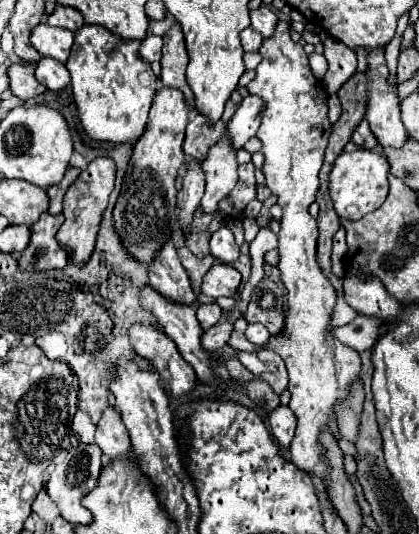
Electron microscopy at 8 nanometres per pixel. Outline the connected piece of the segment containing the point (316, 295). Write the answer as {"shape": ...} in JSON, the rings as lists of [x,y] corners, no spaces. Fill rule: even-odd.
{"shape":[[[277,22],[275,32],[271,38],[263,40],[263,46],[259,50],[263,56],[261,64],[255,68],[257,76],[255,80],[249,82],[247,90],[251,94],[257,94],[265,100],[265,110],[263,110],[263,122],[257,132],[257,138],[263,142],[263,154],[265,154],[265,164],[263,164],[263,174],[267,180],[267,186],[271,192],[279,198],[279,206],[283,208],[283,218],[281,218],[281,232],[279,232],[279,254],[281,260],[277,264],[281,282],[287,288],[287,316],[285,316],[285,328],[279,334],[273,334],[265,346],[258,346],[249,342],[244,333],[233,330],[228,345],[233,349],[248,352],[257,352],[259,349],[273,350],[277,352],[283,362],[287,364],[289,372],[289,392],[291,392],[291,402],[289,408],[297,416],[297,430],[293,444],[289,448],[291,452],[291,462],[307,472],[309,476],[315,476],[323,480],[325,484],[329,482],[329,472],[331,464],[325,458],[325,448],[321,448],[319,436],[323,428],[331,426],[331,420],[335,418],[335,404],[345,402],[351,392],[351,384],[359,380],[359,370],[361,370],[361,358],[359,352],[341,340],[333,336],[333,326],[331,326],[331,314],[337,304],[337,292],[331,286],[329,278],[323,274],[319,262],[317,262],[317,220],[309,214],[309,206],[315,202],[317,190],[319,190],[319,168],[323,164],[323,152],[329,142],[332,128],[329,118],[327,118],[327,92],[325,88],[319,86],[319,80],[313,76],[311,66],[309,66],[309,56],[305,54],[303,46],[293,42],[289,36],[289,24],[287,22]]]}

